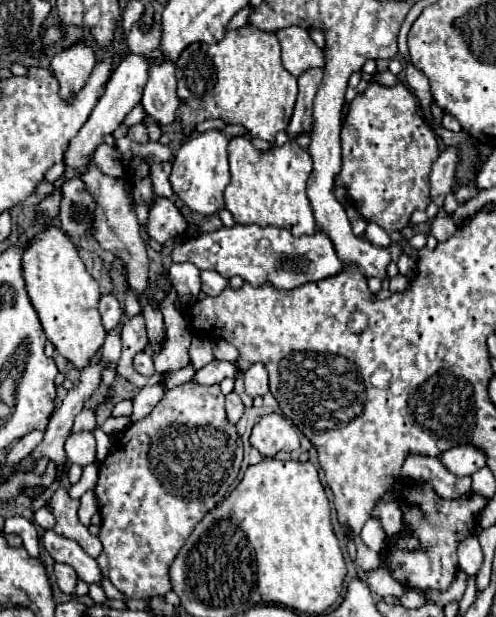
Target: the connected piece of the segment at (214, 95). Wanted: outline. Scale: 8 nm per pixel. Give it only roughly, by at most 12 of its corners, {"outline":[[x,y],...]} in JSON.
{"outline":[[252,24],[176,60],[178,126],[274,142],[296,78]]}

